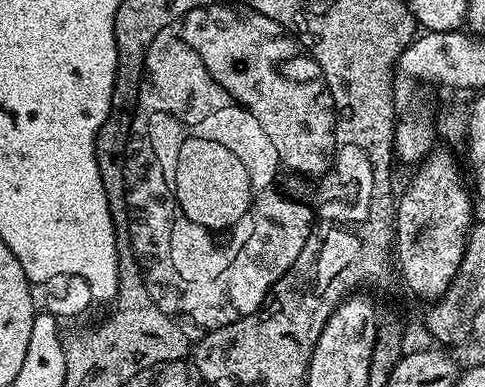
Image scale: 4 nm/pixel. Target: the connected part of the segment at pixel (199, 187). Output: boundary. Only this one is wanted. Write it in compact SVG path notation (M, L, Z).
M188 141L182 149L178 165L178 193L190 217L206 225L226 225L246 207L246 173L242 165L220 145L208 141Z

